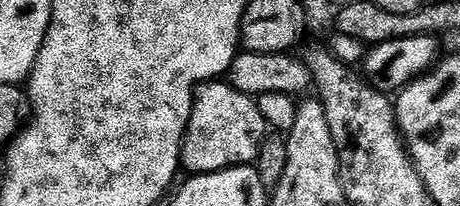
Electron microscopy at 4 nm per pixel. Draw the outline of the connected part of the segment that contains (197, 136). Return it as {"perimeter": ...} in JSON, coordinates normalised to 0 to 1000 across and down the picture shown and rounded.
{"perimeter":[[[480,388],[446,398],[420,437],[413,583],[391,689],[391,801],[407,845],[467,840],[520,796],[526,718],[550,646],[574,626],[561,495],[535,451],[522,451]]]}

